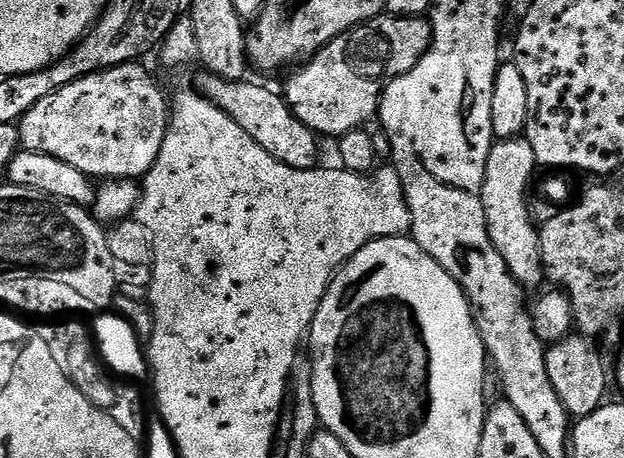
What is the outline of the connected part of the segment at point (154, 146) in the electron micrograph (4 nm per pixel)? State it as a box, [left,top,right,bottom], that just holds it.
[17,63,169,179]

